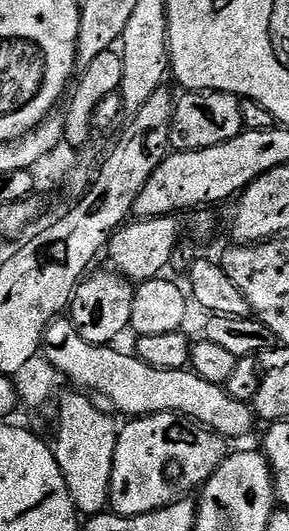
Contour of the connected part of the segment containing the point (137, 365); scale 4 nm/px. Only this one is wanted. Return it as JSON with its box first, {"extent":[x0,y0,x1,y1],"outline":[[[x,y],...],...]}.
{"extent":[40,318,256,438],"outline":[[[59,318],[46,327],[40,352],[59,377],[67,376],[74,383],[71,385],[83,393],[103,396],[107,400],[105,403],[115,413],[123,412],[126,418],[176,412],[179,416],[188,416],[198,424],[211,428],[223,438],[246,436],[256,425],[253,407],[236,402],[236,398],[232,398],[223,385],[204,382],[204,378],[186,368],[156,370],[156,366],[148,366],[148,362],[141,360],[137,354],[130,353],[129,356],[121,352],[118,346],[84,342],[74,321],[69,318]]]}

